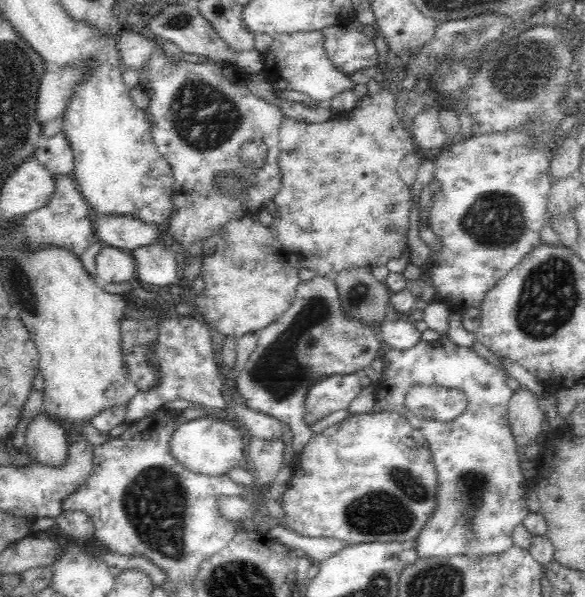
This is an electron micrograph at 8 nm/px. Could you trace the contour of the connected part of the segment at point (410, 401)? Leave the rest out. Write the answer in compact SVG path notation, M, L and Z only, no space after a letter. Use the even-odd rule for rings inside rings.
M418 383L408 388L405 405L422 420L450 422L466 410L467 396L458 387Z

